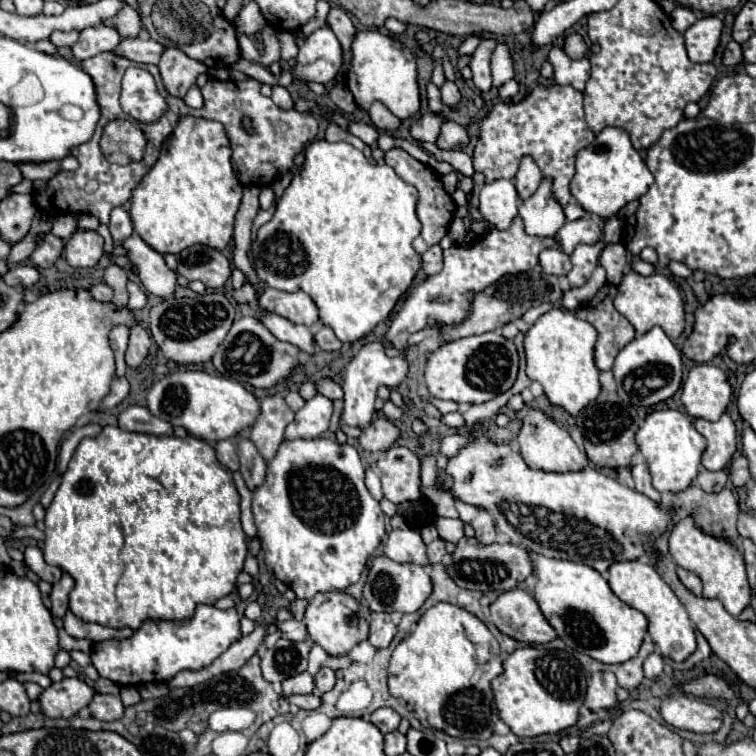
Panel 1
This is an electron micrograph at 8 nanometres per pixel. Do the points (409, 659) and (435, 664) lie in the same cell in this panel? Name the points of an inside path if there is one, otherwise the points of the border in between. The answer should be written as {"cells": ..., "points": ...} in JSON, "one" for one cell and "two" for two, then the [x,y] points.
{"cells":"one","points":[[422,664]]}

